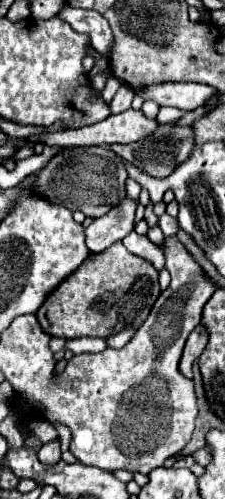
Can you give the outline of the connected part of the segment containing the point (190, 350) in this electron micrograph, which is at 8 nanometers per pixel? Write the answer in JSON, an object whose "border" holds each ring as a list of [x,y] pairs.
{"border":[[[197,325],[193,331],[191,331],[191,335],[189,335],[189,339],[187,339],[187,343],[185,343],[185,351],[183,351],[183,357],[181,357],[181,373],[185,375],[185,377],[193,377],[191,375],[191,365],[193,365],[193,361],[203,353],[203,349],[205,349],[205,345],[207,345],[207,341],[209,341],[209,331],[205,331],[205,325]]]}

